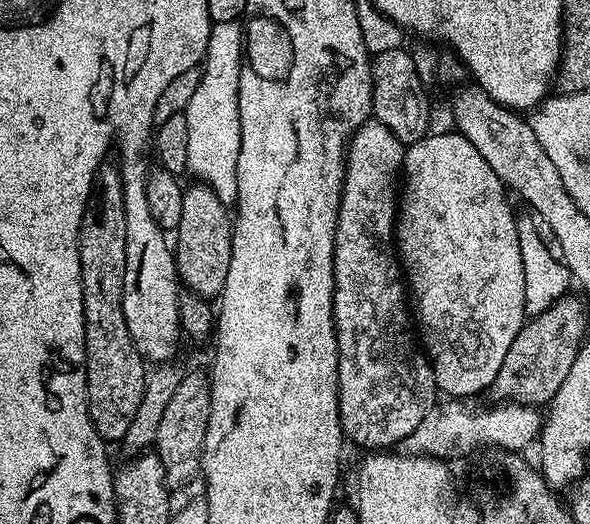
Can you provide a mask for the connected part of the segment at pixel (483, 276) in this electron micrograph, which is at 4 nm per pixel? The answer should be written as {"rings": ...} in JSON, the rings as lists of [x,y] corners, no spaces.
{"rings":[[[458,132],[451,134],[428,133],[426,138],[410,143],[406,147],[403,164],[401,167],[401,178],[403,174],[403,199],[400,197],[397,202],[397,217],[393,227],[393,242],[397,247],[397,258],[401,263],[401,274],[405,279],[406,289],[409,291],[409,298],[415,301],[415,318],[419,321],[419,330],[423,333],[421,346],[425,351],[430,364],[431,371],[435,377],[435,385],[440,391],[447,393],[446,397],[451,400],[471,400],[474,394],[479,394],[483,389],[494,387],[497,372],[501,372],[501,364],[505,360],[505,352],[509,352],[509,344],[517,336],[517,332],[522,328],[525,315],[525,272],[521,264],[521,248],[519,247],[519,237],[515,220],[516,211],[511,211],[511,206],[507,203],[509,199],[508,191],[503,185],[503,181],[485,164],[485,156],[465,140],[465,136]]]}

